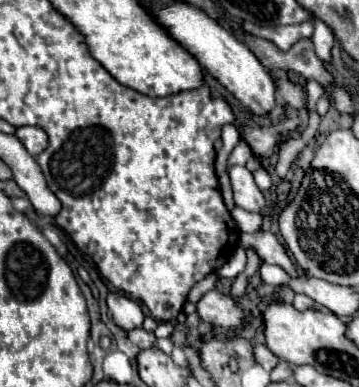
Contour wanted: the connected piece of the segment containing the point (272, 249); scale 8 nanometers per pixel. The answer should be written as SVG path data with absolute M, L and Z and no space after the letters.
M259 231L259 233L241 233L239 245L243 249L253 249L263 263L273 263L283 267L291 277L297 277L297 269L293 267L285 247L277 241L277 237L271 231Z

